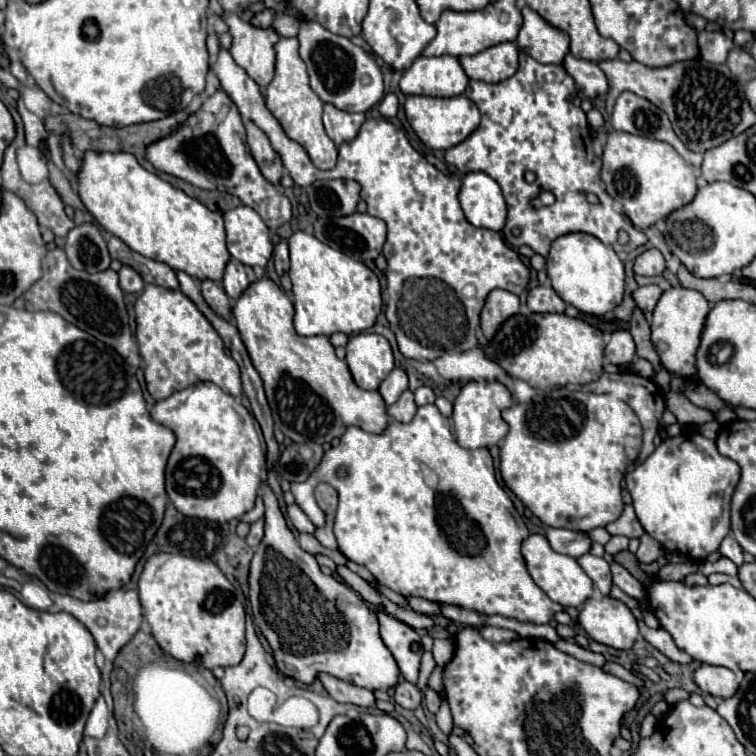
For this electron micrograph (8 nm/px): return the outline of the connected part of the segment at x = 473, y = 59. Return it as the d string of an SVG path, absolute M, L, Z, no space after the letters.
M502 42L474 56L460 56L460 64L472 80L502 82L518 70L518 48L512 42Z

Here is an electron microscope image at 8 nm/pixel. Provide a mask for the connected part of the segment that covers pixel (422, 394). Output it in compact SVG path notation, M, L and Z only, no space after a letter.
M420 386L414 390L414 398L416 398L416 404L418 406L424 406L424 404L432 404L434 402L434 392L430 386Z

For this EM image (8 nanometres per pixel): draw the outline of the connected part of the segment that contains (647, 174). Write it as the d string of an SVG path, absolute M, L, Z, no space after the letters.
M618 130L608 132L600 178L606 192L622 204L624 214L638 230L644 230L658 220L664 220L670 212L686 206L696 192L694 168L670 144Z

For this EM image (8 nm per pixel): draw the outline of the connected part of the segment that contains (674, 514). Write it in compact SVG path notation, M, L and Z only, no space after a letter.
M684 432L674 438L662 440L662 444L632 472L626 474L626 488L632 496L636 516L644 530L658 540L666 550L688 556L694 562L704 562L708 554L720 548L720 542L730 532L730 496L740 480L740 466L722 456L716 448L716 442L698 434Z

